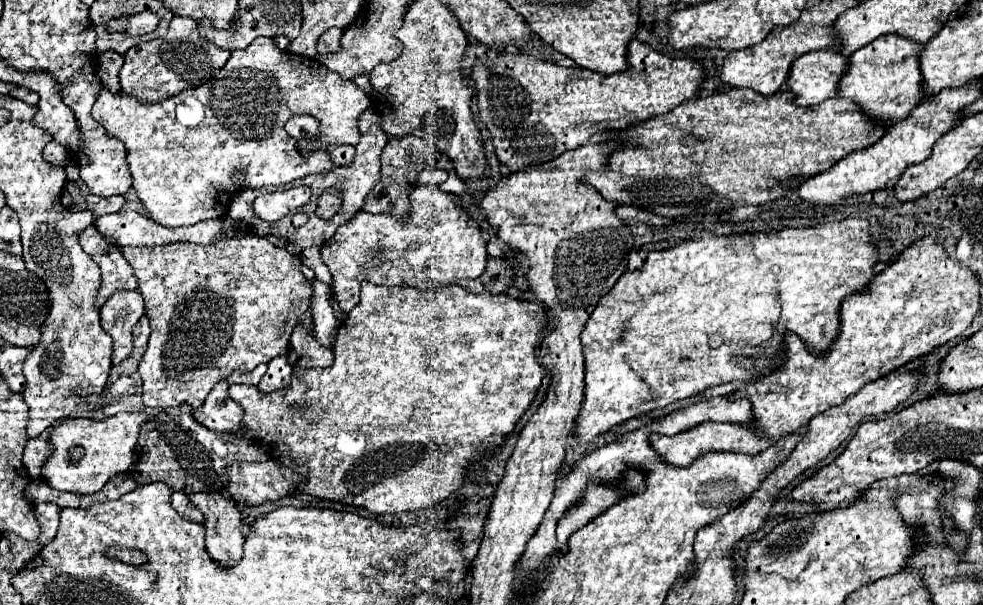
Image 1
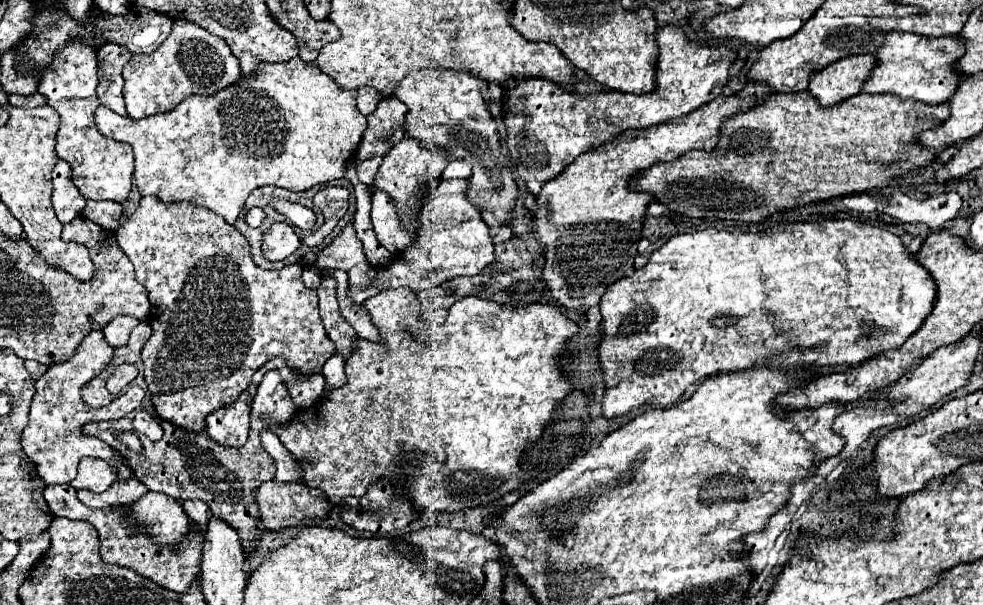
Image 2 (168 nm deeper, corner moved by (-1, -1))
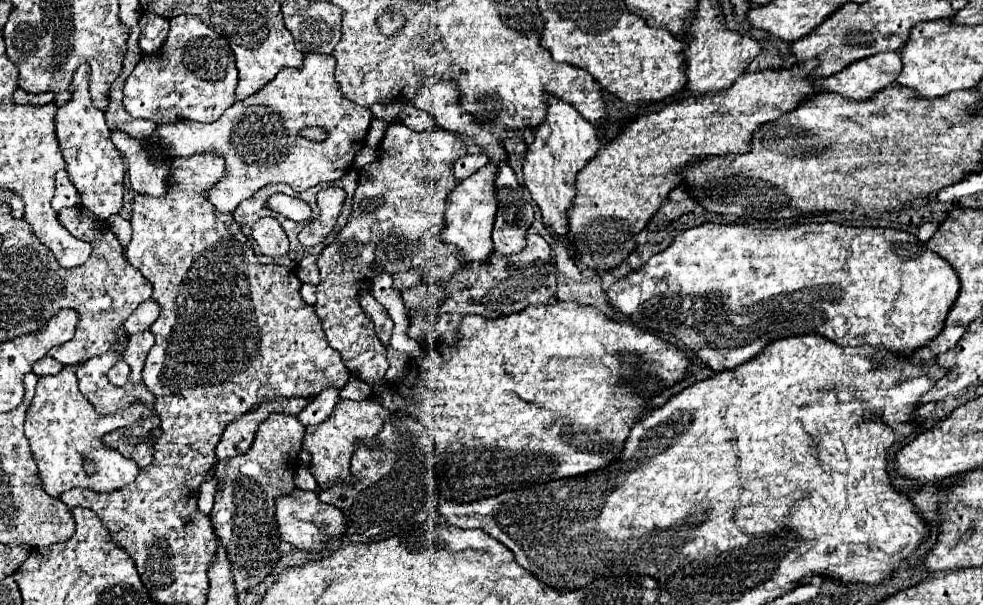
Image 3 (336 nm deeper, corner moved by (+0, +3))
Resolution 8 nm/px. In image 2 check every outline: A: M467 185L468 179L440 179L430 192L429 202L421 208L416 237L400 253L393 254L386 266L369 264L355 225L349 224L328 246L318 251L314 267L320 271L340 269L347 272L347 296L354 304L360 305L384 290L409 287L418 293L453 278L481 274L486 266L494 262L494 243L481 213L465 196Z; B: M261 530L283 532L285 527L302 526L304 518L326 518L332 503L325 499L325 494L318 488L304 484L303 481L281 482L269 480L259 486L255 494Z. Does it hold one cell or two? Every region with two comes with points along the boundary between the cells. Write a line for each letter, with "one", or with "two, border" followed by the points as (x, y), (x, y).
A: one
B: one

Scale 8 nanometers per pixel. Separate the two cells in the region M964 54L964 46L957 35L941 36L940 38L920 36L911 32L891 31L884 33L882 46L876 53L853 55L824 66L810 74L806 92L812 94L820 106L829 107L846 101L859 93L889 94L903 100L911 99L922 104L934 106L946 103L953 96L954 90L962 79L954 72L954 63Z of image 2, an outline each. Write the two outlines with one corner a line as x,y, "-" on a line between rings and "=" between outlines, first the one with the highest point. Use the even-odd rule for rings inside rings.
902,31
884,33
882,46
874,53
875,65
865,79
861,93
889,94
929,106
946,103
962,79
954,72
954,63
963,54
964,46
957,35
936,38
=
872,54
841,58
810,74
806,92
812,94
820,106
829,107
844,102
861,93
874,65

